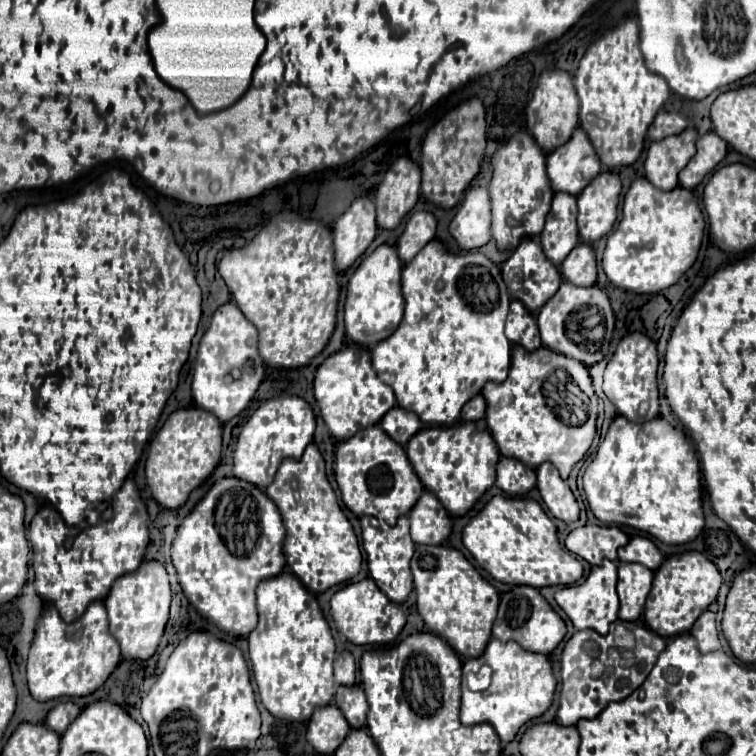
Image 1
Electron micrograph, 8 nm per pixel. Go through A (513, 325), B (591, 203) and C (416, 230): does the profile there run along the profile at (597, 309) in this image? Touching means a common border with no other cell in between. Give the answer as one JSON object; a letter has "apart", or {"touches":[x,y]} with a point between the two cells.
{"A":{"touches":[538,329]},"B":"apart","C":"apart"}

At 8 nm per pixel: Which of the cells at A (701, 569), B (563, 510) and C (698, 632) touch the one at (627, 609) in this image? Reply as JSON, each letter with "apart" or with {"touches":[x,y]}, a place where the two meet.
{"A":{"touches":[648,592]},"B":"apart","C":"apart"}

